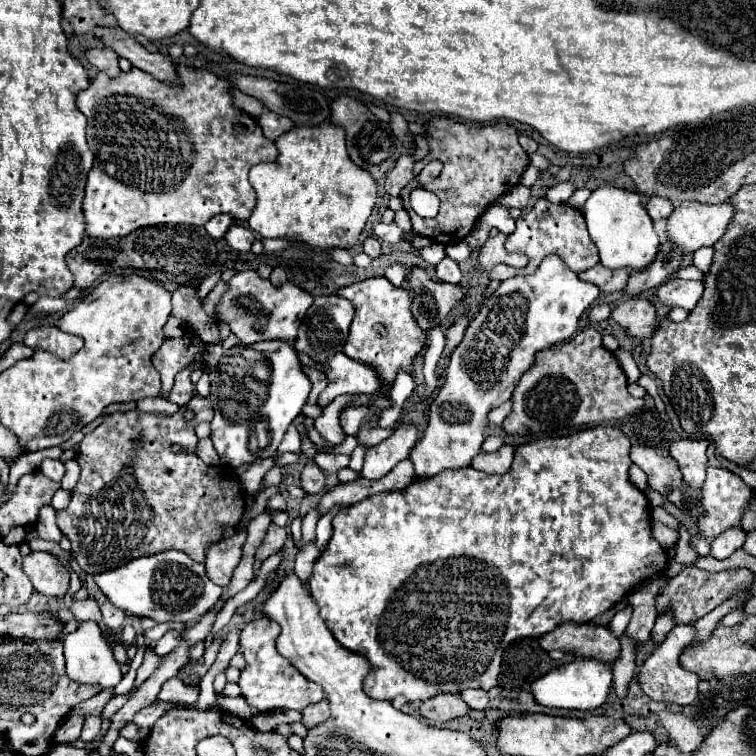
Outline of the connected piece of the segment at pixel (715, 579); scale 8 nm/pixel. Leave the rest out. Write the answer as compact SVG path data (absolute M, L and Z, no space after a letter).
M687 567L677 577L667 581L665 591L657 597L657 611L671 607L677 623L695 623L699 617L707 615L717 605L727 601L733 593L751 591L753 581L755 581L755 575L749 569L729 569L729 571L721 571L721 573L709 573L709 571L703 571L697 567Z

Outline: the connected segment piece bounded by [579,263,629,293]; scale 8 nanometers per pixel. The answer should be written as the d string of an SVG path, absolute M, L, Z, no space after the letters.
M597 263L595 267L591 267L591 269L583 271L583 273L579 273L579 277L581 277L583 281L591 281L591 283L599 285L601 291L613 293L613 291L625 289L629 271L627 271L627 269L607 269L607 267L603 267L601 263Z

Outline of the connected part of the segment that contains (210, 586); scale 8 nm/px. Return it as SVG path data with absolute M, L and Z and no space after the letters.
M163 551L159 555L133 559L115 571L95 575L95 583L115 607L141 617L151 617L157 623L197 623L223 593L219 585L207 579L203 563L193 561L183 551Z

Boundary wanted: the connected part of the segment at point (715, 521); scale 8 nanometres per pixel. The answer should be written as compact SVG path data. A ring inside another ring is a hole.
M709 467L707 469L707 479L705 479L705 485L701 487L701 493L697 497L697 505L703 509L703 515L695 517L695 523L697 523L697 533L691 535L689 539L689 545L697 551L699 556L707 556L711 551L711 543L727 529L731 527L741 527L741 519L747 511L747 507L751 505L755 497L755 489L749 487L737 473L733 471L727 471L723 467Z

